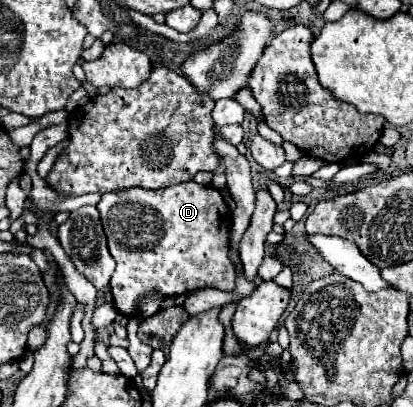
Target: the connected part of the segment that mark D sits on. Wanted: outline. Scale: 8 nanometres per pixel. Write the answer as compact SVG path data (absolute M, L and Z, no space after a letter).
M189 181L157 191L137 187L111 191L101 195L97 209L109 251L117 263L111 277L111 295L117 311L123 315L135 315L137 299L153 291L171 297L199 287L217 287L221 291L235 289L235 271L229 259L227 239L231 211L221 191L213 185Z

